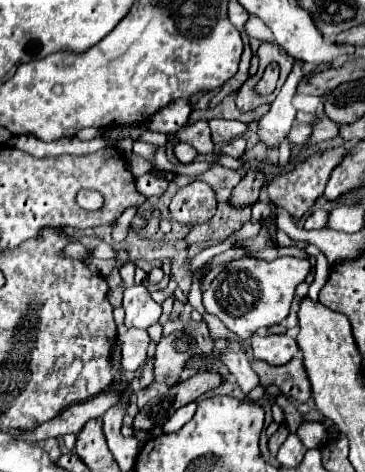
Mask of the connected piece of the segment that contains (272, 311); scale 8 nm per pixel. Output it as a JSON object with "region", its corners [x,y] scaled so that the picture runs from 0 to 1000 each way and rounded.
{"region":[[[660,547],[616,564],[578,606],[556,619],[556,648],[573,665],[595,669],[633,703],[677,720],[699,699],[764,686],[786,674],[803,623],[814,602],[825,602],[852,572],[847,551],[819,547],[759,547],[759,551],[704,551],[704,547]]]}

